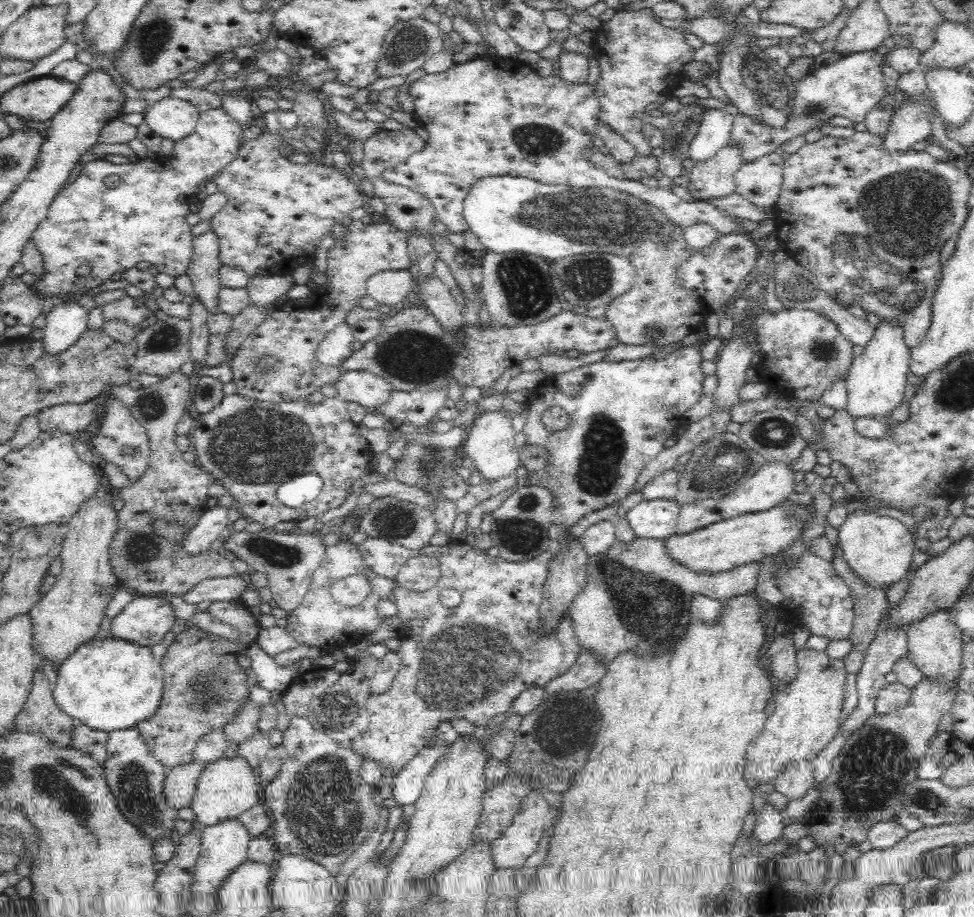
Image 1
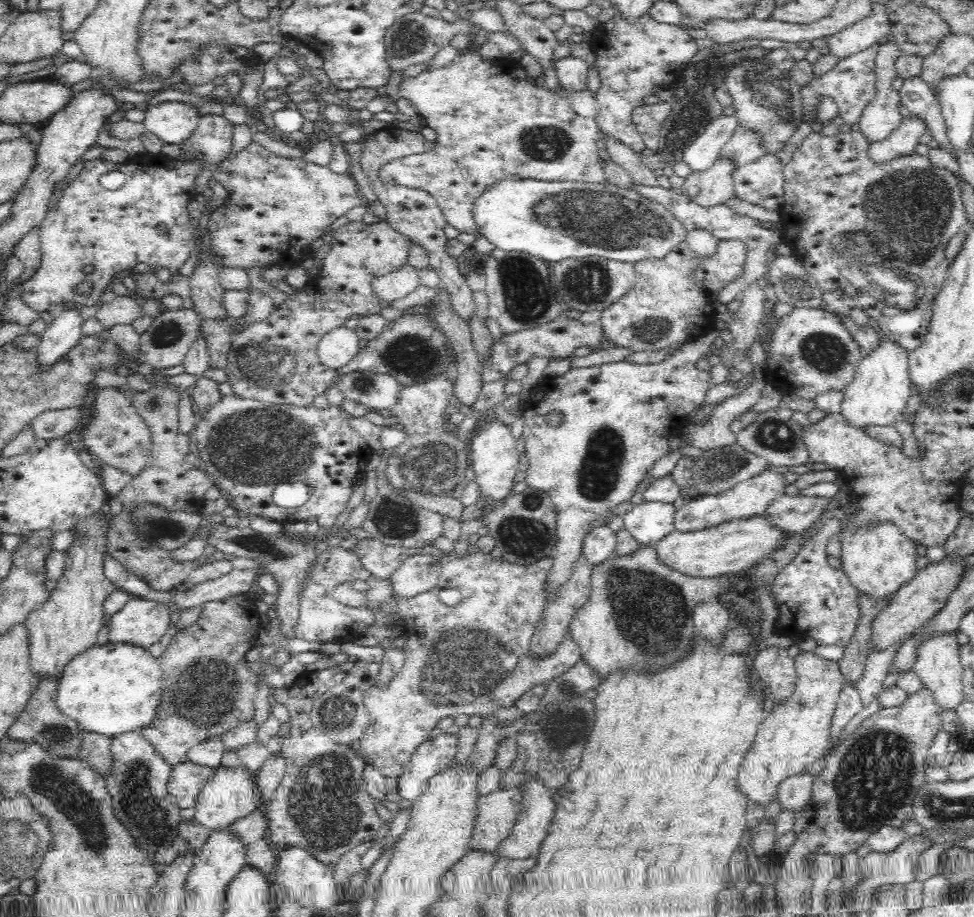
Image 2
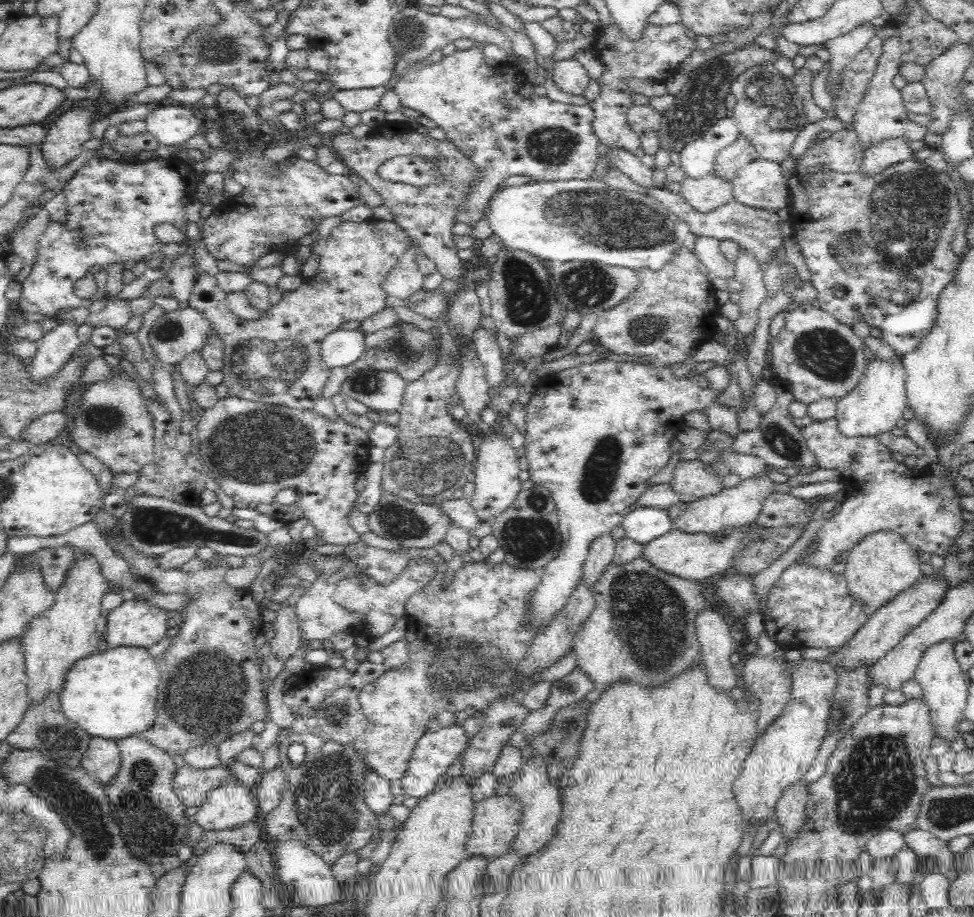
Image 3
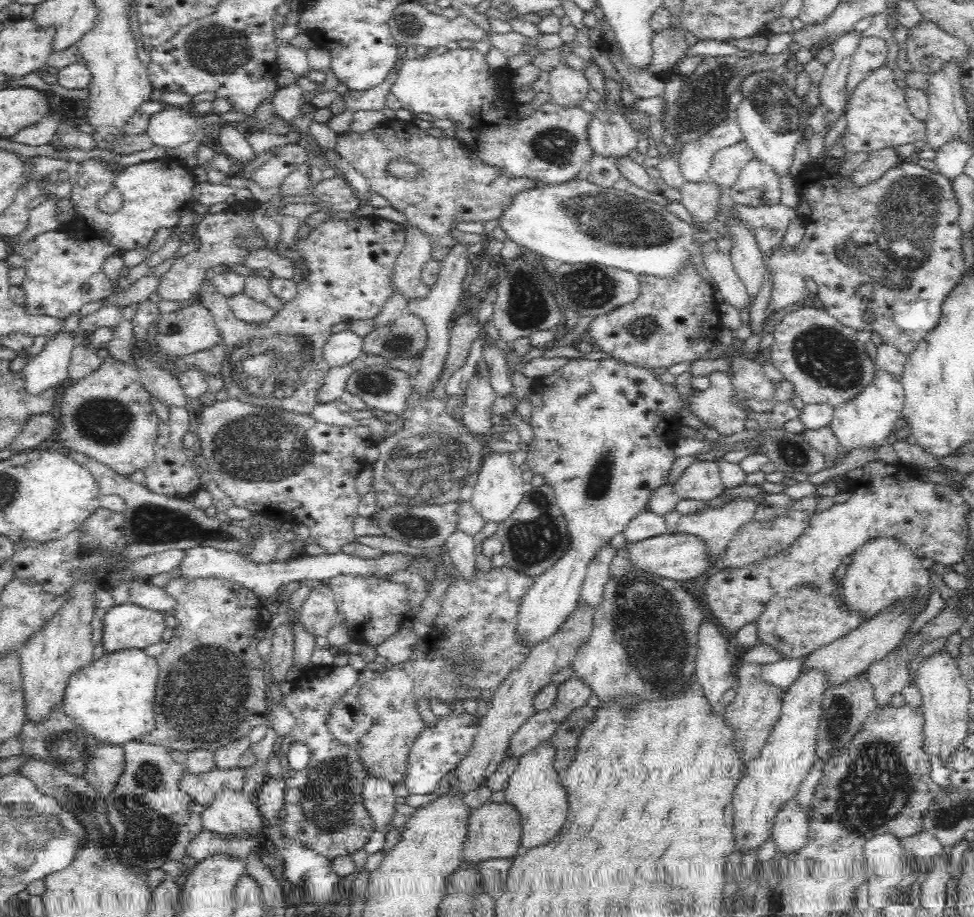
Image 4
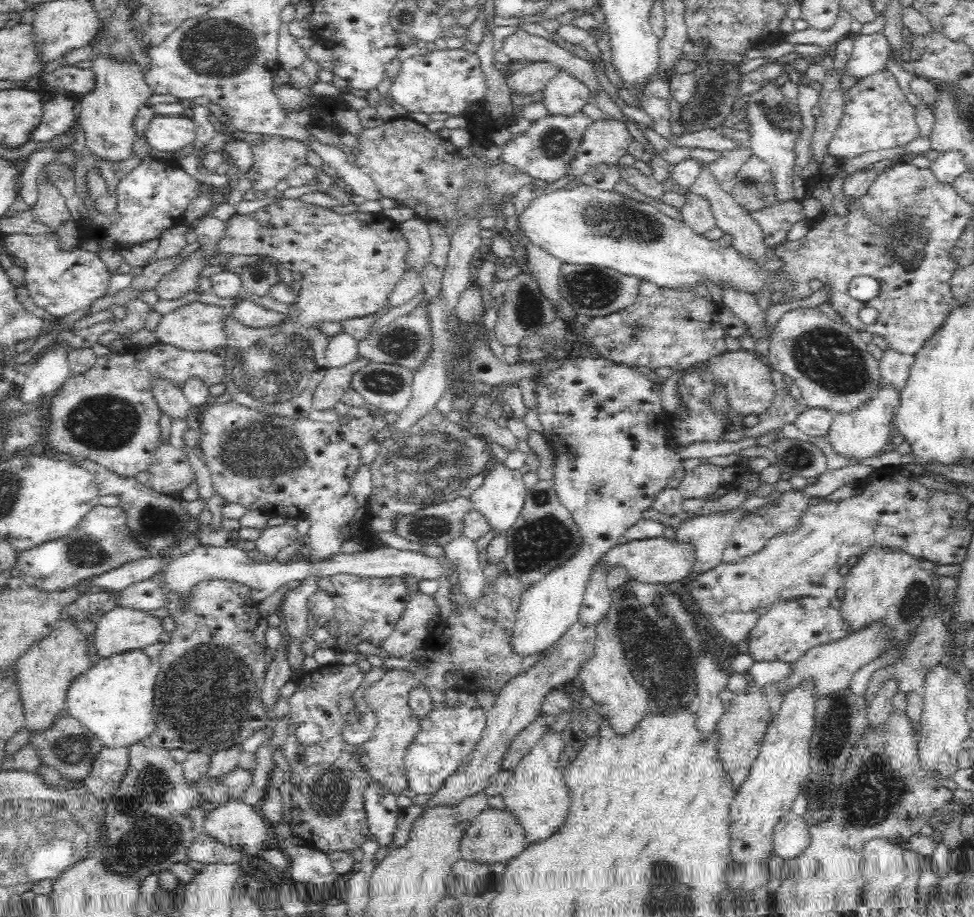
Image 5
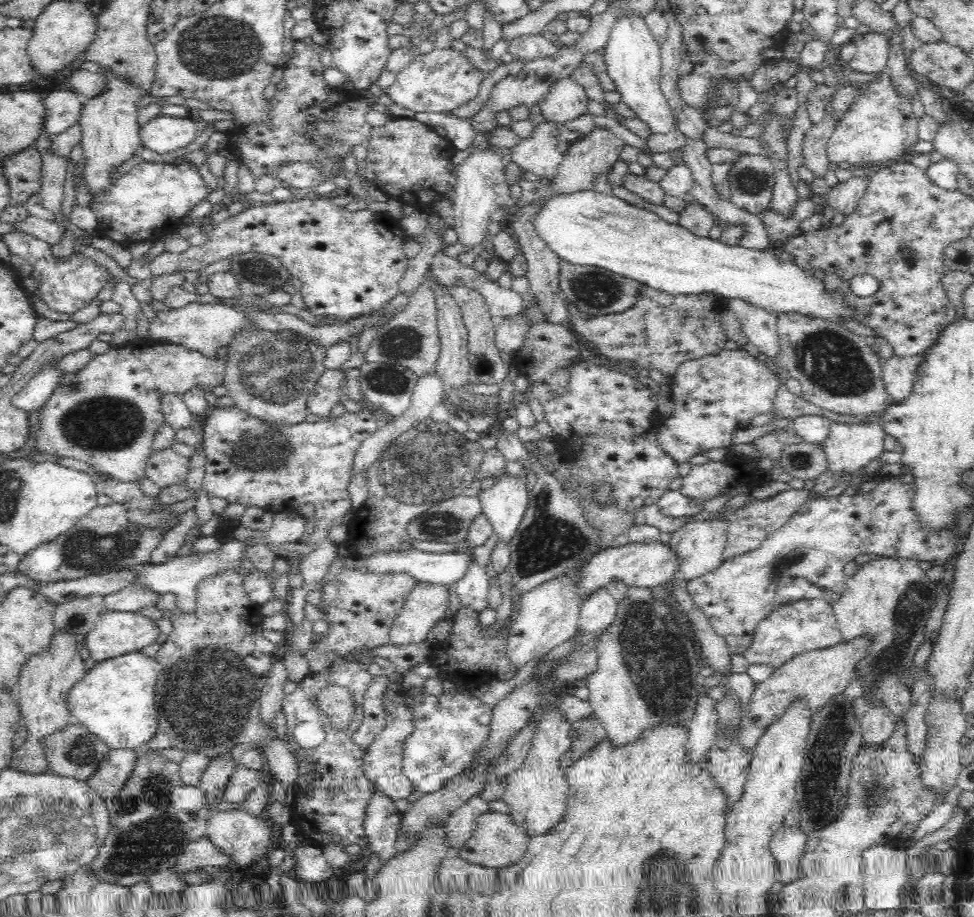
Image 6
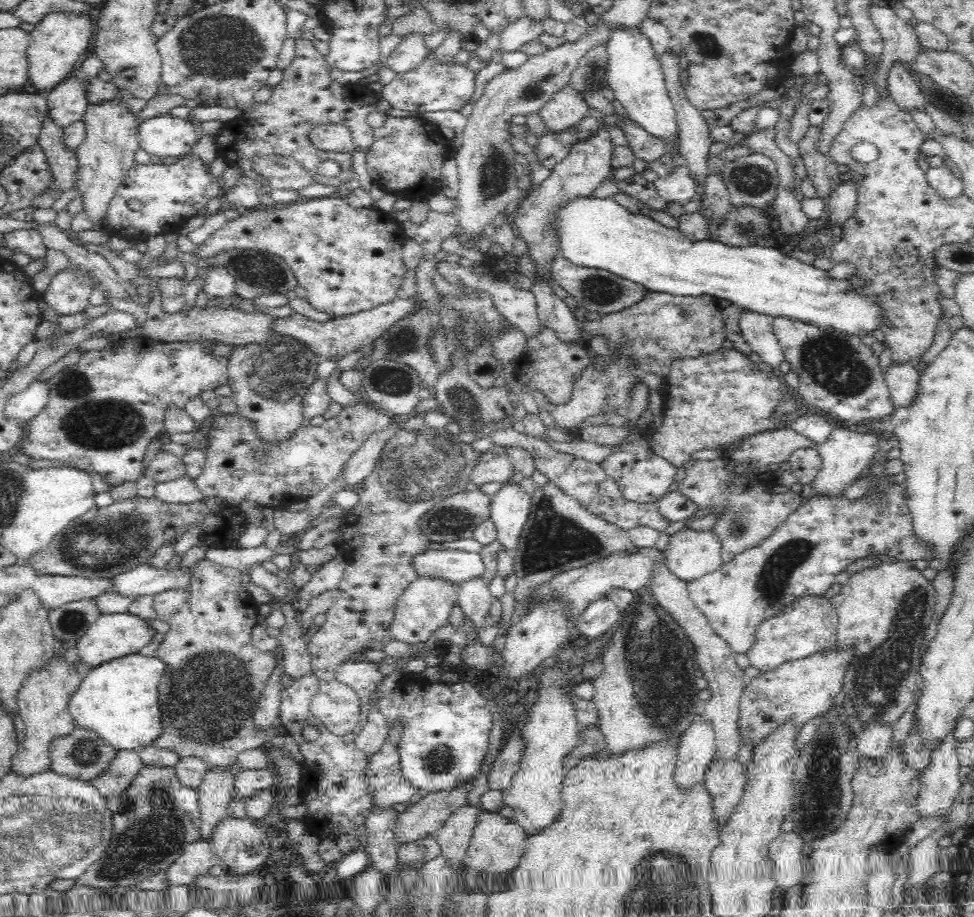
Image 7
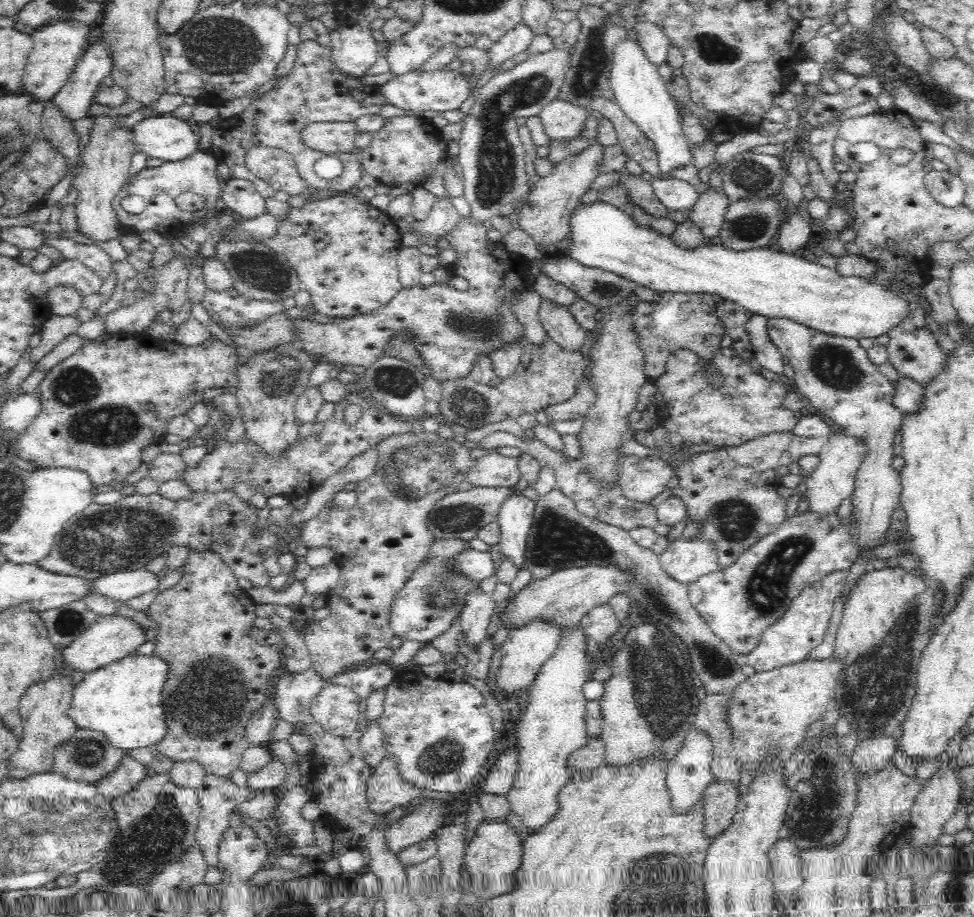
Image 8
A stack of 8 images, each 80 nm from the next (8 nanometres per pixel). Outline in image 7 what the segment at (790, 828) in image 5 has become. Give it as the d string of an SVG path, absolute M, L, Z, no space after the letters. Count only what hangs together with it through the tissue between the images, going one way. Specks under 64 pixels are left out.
M792 832L781 834L769 845L773 863L773 882L780 890L788 891L801 884L803 878L802 848L804 843Z

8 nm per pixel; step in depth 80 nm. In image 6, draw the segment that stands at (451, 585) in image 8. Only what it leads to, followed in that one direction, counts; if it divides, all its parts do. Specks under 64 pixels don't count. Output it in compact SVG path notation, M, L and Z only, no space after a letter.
M417 582L409 590L404 606L392 625L389 639L394 646L418 644L426 641L428 632L445 620L450 604L446 585Z

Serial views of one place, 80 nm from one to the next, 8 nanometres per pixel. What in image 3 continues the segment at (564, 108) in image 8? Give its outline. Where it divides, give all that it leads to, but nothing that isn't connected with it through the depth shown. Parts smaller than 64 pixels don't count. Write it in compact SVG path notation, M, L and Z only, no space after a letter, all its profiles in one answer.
M572 57L555 62L551 79L564 94L583 96L590 77L586 69Z

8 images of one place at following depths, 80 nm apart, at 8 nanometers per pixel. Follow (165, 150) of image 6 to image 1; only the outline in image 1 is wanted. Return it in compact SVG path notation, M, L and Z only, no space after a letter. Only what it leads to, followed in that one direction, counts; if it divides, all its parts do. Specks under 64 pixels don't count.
M176 96L149 103L144 122L153 133L179 141L192 135L199 119L197 106Z

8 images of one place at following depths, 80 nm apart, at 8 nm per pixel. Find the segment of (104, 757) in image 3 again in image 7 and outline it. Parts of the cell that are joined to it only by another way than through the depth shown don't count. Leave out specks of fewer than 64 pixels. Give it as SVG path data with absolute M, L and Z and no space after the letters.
M118 750L118 756L112 760L110 768L90 781L99 793L108 799L112 795L124 792L140 774L142 766L144 763L135 751Z

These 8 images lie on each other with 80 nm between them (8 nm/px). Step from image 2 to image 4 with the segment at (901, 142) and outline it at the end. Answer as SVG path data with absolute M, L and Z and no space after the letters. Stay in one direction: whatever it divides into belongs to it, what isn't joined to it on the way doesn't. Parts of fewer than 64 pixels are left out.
M882 148L880 151L870 151L868 160L860 164L854 172L849 175L849 182L854 188L864 188L883 176L884 171L902 162L898 157L896 149Z

